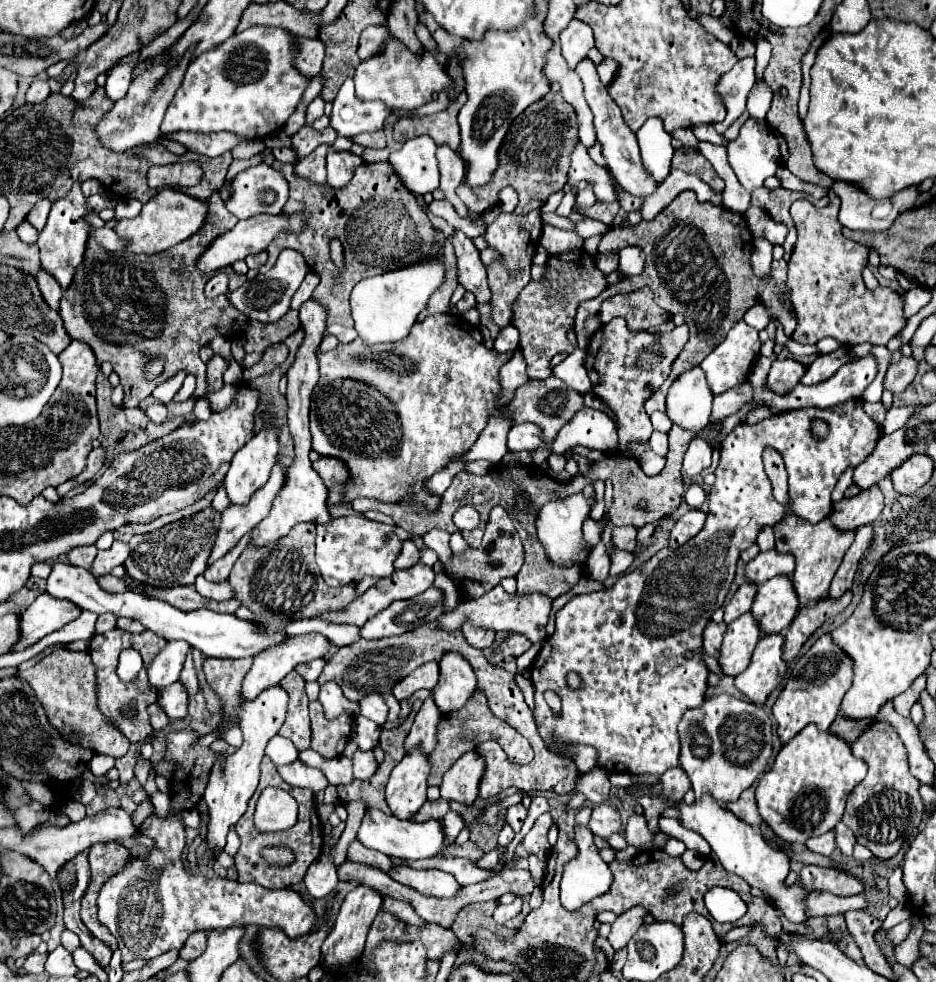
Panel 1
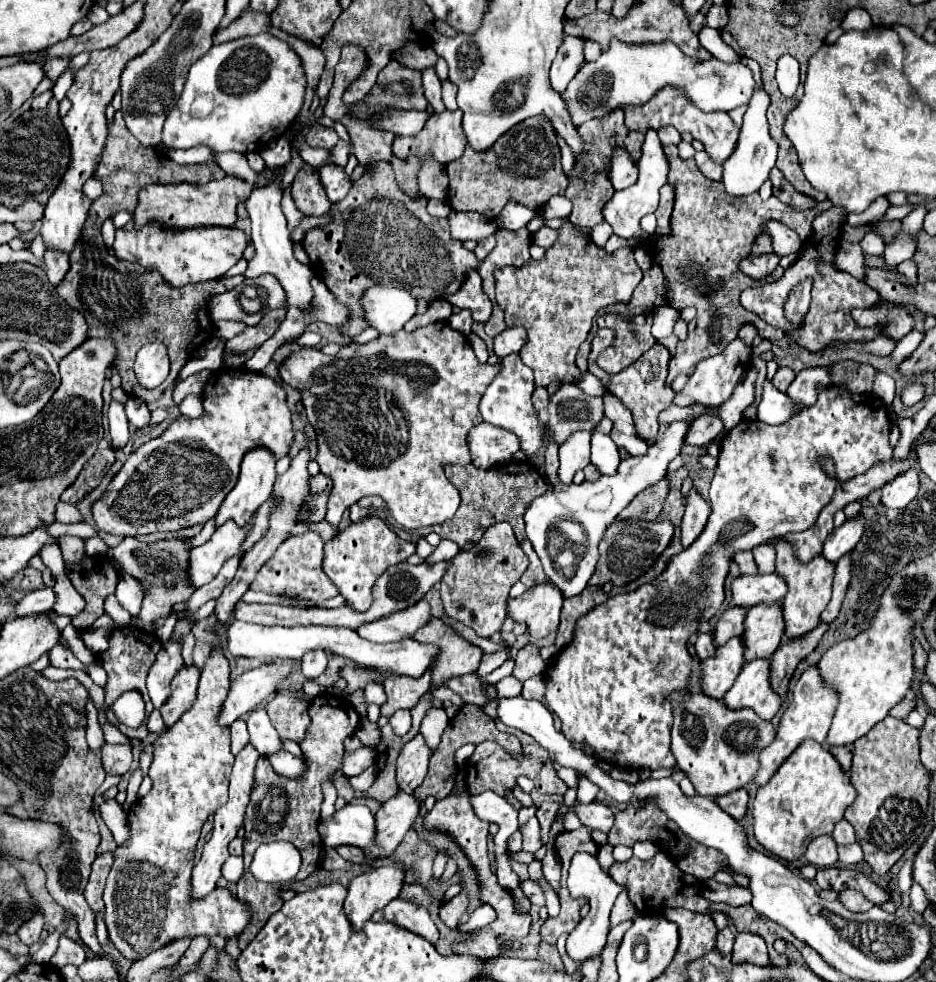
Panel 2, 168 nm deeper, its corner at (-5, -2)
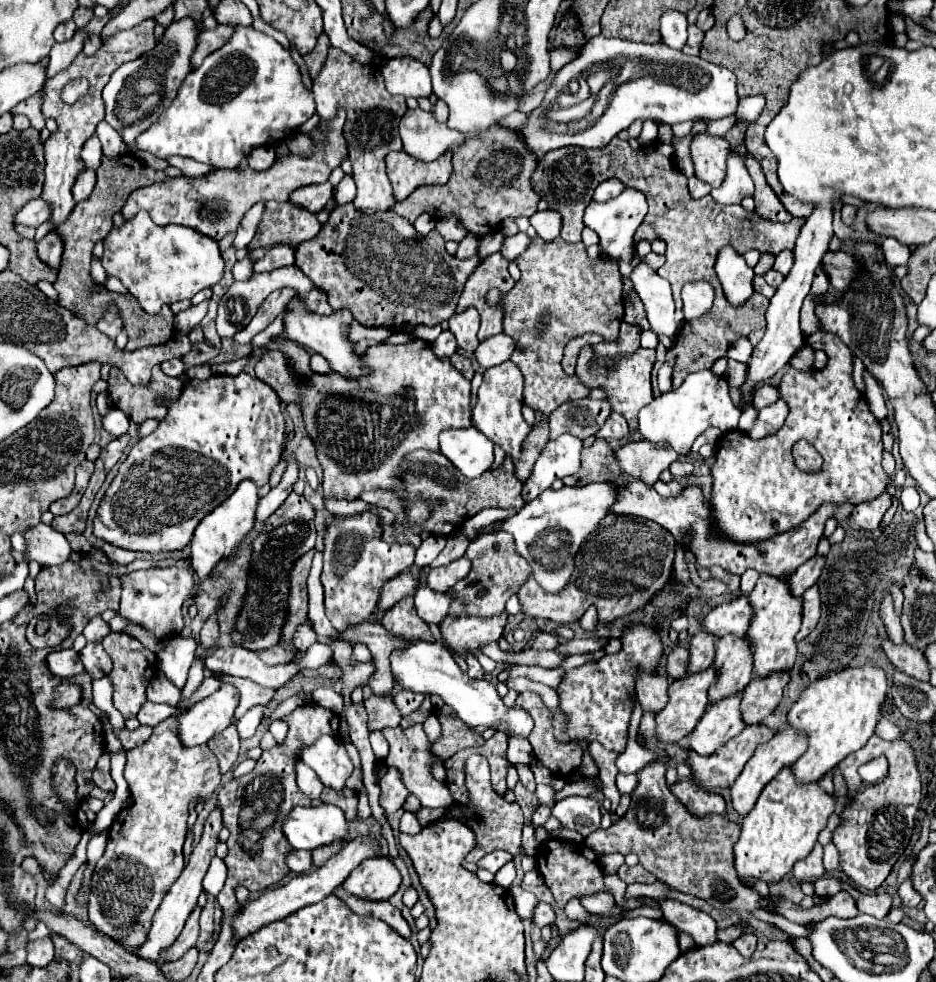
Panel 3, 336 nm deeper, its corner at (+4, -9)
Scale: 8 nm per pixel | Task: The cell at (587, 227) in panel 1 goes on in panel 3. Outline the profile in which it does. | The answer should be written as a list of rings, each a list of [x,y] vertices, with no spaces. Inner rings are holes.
[[[518,232],[516,236],[510,236],[510,238],[504,240],[504,244],[502,244],[502,248],[500,248],[500,254],[502,254],[508,262],[512,262],[516,256],[520,256],[520,254],[526,250],[528,242],[530,242],[530,238],[528,238],[524,232]]]

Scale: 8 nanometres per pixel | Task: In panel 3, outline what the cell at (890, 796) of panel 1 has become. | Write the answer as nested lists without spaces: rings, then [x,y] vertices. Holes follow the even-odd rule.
[[[872,736],[864,748],[842,760],[838,768],[842,770],[850,792],[854,792],[854,798],[850,806],[844,808],[842,824],[834,830],[832,842],[840,852],[840,870],[858,888],[872,892],[886,880],[892,866],[908,846],[914,830],[914,814],[920,804],[920,774],[914,762],[914,752],[904,740],[886,742],[878,736]],[[878,756],[888,758],[890,770],[882,782],[874,786],[864,786],[858,776],[858,766]]]

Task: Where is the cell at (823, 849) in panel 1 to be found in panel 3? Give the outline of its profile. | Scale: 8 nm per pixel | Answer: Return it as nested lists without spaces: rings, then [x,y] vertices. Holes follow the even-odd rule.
[[[816,844],[814,850],[800,862],[794,864],[792,876],[798,882],[814,882],[824,876],[824,866],[822,866],[822,846]]]

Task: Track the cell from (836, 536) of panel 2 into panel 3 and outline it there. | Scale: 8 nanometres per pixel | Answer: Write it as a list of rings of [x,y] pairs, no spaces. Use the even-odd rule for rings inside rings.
[[[812,556],[808,562],[804,562],[802,566],[798,566],[798,570],[794,572],[794,576],[788,578],[790,594],[802,596],[810,586],[816,584],[816,580],[822,574],[822,568],[824,568],[824,558],[820,558],[820,556]]]

